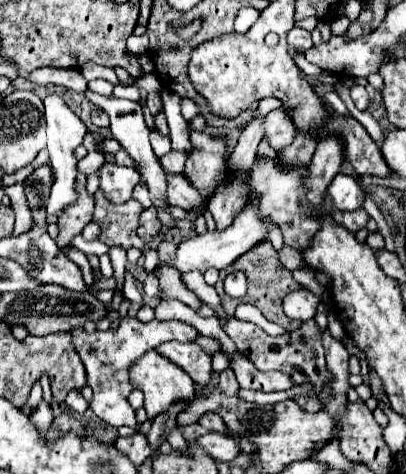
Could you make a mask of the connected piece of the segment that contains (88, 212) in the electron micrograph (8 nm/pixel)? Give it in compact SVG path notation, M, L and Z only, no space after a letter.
M79 173L77 175L77 201L71 203L63 215L57 219L59 235L57 235L57 245L63 249L71 243L71 239L83 231L83 227L93 219L93 207L95 199L93 195L85 189L87 175Z

